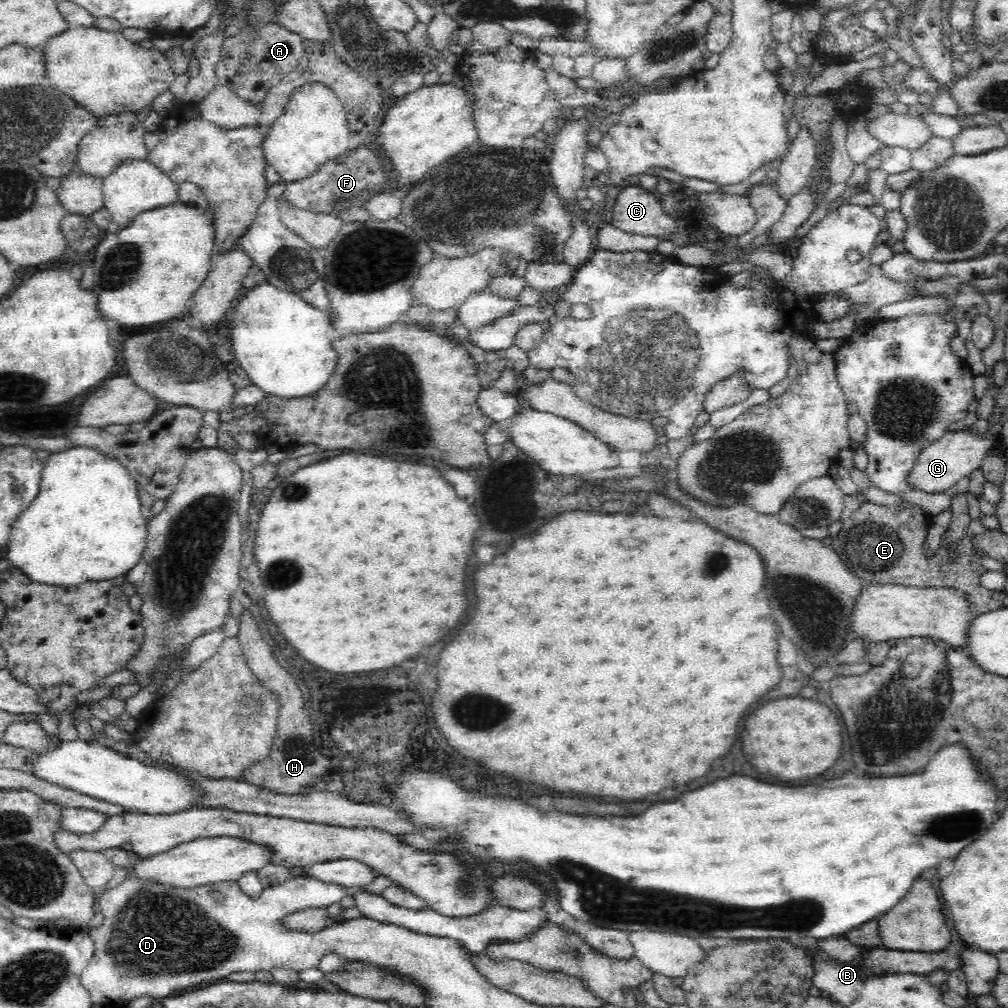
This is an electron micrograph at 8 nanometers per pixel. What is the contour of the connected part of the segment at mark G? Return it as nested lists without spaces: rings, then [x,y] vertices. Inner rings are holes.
[[[968,430],[945,432],[918,452],[910,470],[906,472],[906,476],[902,476],[902,482],[908,490],[918,490],[924,494],[946,492],[960,478],[979,469],[984,452],[990,450],[996,440],[997,437],[988,438],[984,434],[975,436]]]

